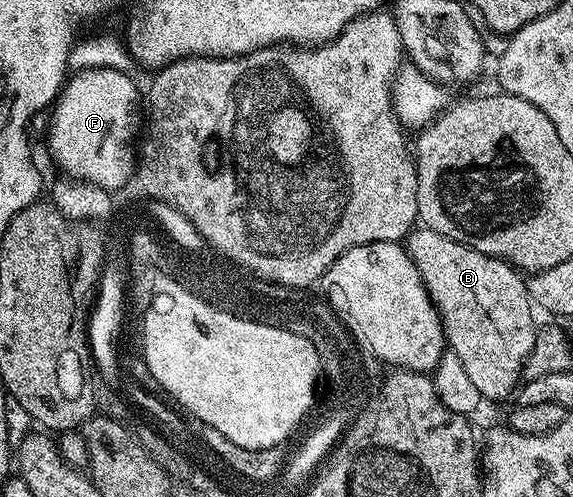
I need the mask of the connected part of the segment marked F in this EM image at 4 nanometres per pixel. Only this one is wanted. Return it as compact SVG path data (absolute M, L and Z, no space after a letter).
M84 69L63 84L52 106L54 114L50 117L46 145L51 159L65 176L111 191L132 181L136 173L136 149L130 144L134 132L140 129L140 89L138 93L138 85L130 75L121 69Z

